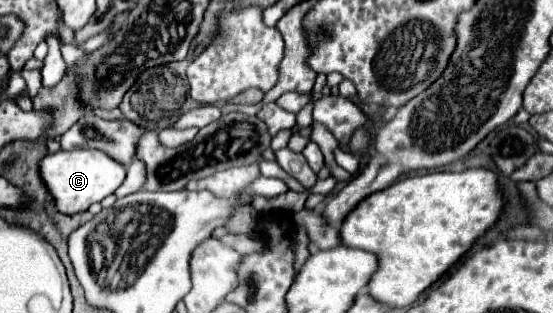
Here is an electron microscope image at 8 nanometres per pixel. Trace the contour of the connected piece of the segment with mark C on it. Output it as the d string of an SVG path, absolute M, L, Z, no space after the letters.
M80 148L72 152L60 150L40 160L40 176L50 194L54 196L56 208L62 214L78 214L88 210L90 204L104 200L108 194L114 194L116 188L126 178L126 166L116 162L102 150L90 150L90 148Z

